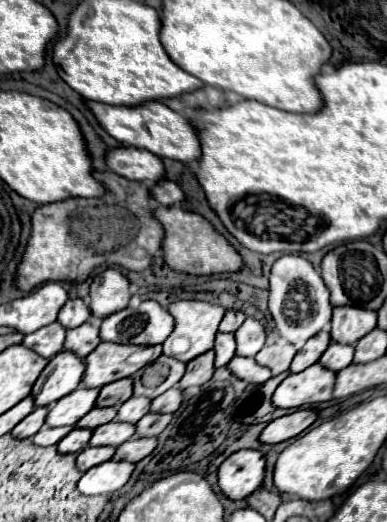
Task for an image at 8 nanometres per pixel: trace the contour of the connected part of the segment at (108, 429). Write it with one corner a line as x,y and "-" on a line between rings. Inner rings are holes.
106,423
106,425
100,425
92,431
92,437
90,437
90,447
104,447
104,445
110,445
110,447
118,447
122,445
124,441
128,441
132,435
134,435
134,425
132,423

